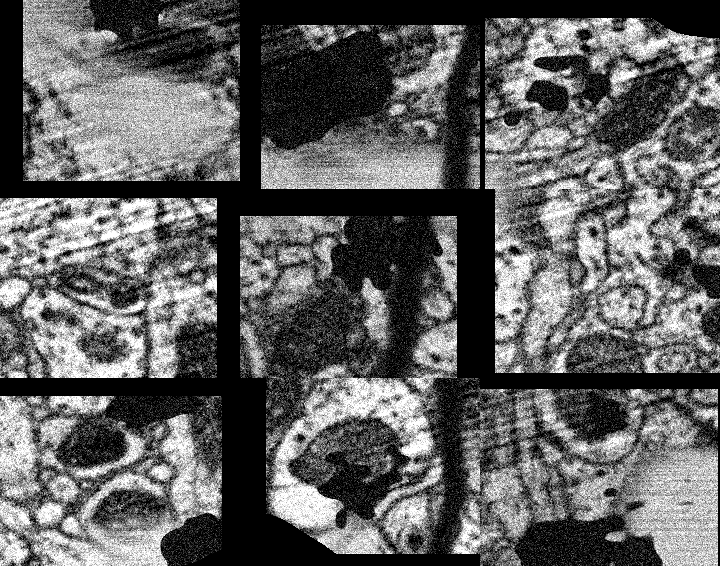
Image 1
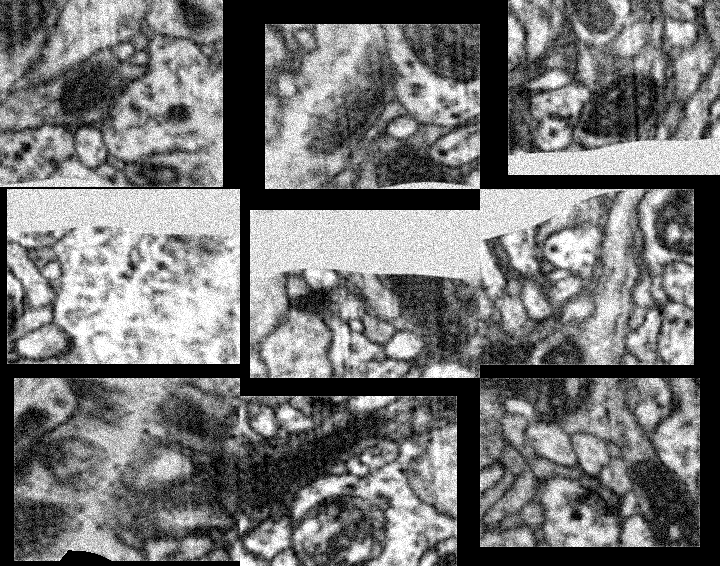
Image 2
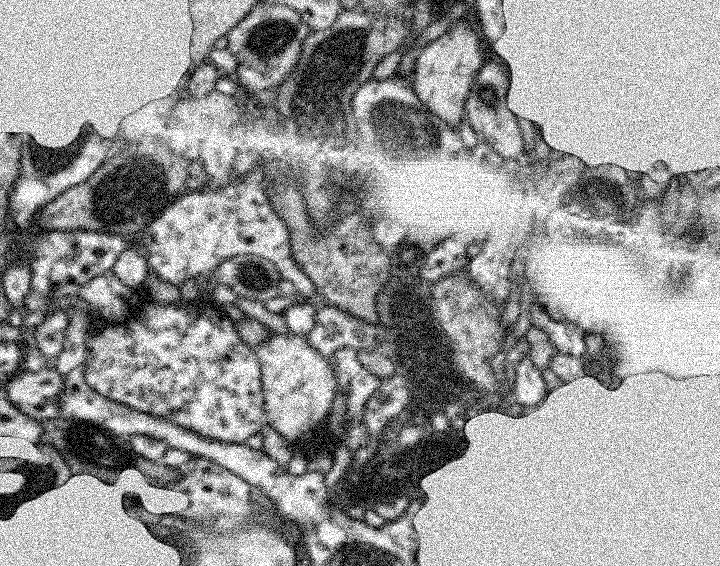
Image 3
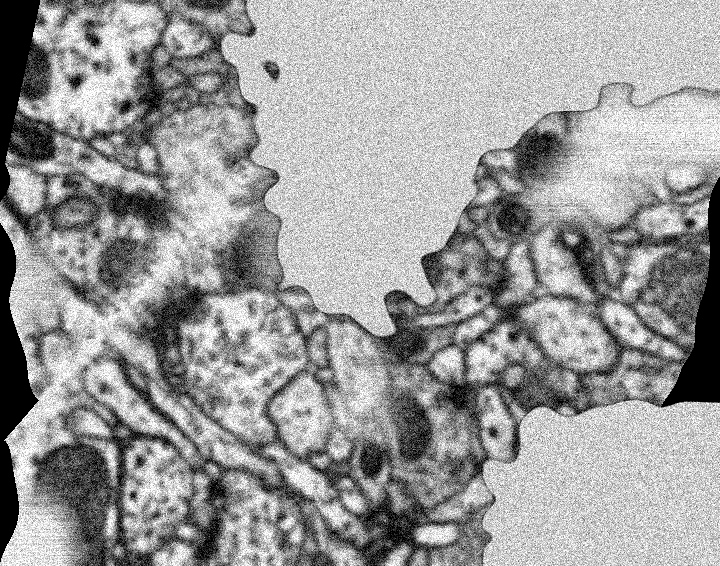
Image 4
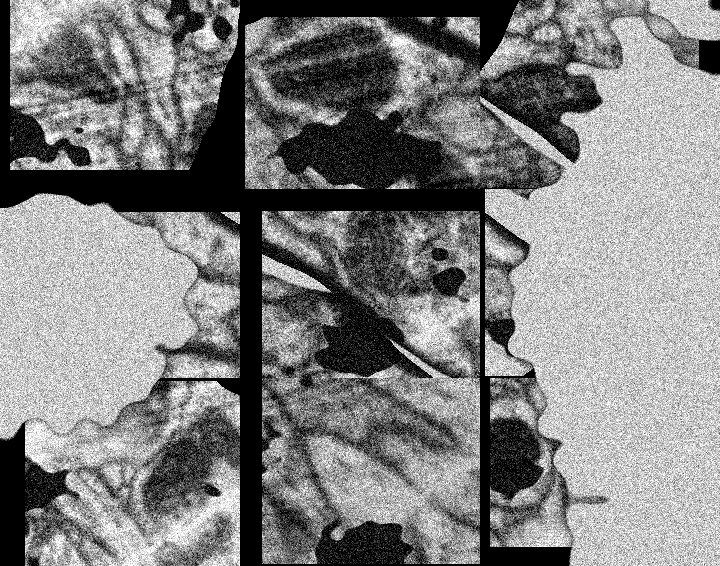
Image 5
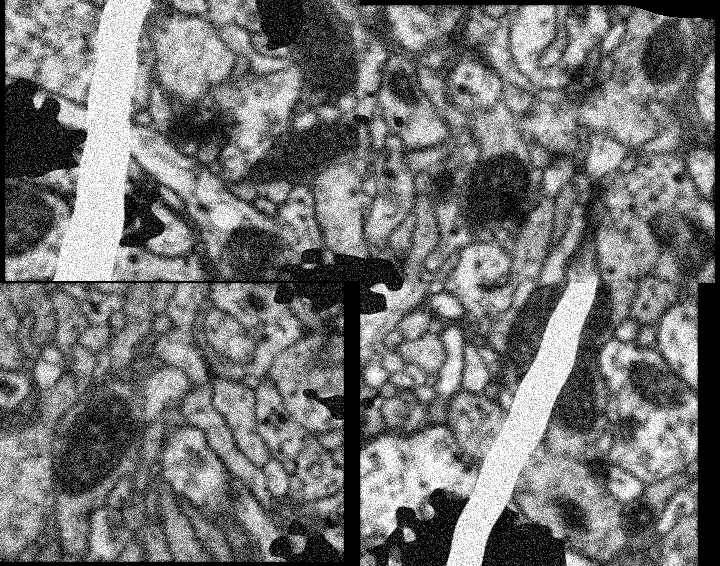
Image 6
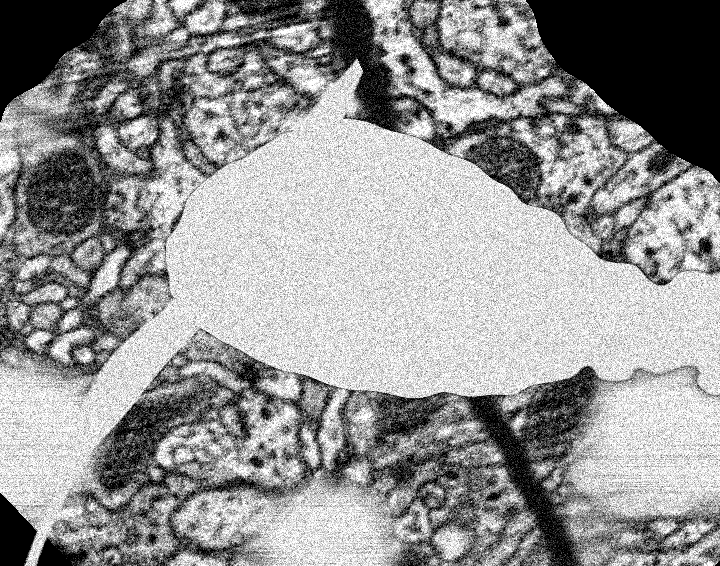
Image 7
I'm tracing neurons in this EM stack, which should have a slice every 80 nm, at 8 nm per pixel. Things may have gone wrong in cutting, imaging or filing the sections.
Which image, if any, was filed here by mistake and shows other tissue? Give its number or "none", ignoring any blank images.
5

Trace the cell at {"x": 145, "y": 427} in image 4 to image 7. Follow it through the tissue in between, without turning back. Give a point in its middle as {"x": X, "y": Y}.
{"x": 408, "y": 118}

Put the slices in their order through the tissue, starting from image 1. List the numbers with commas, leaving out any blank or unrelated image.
1, 2, 3, 6, 7, 4

